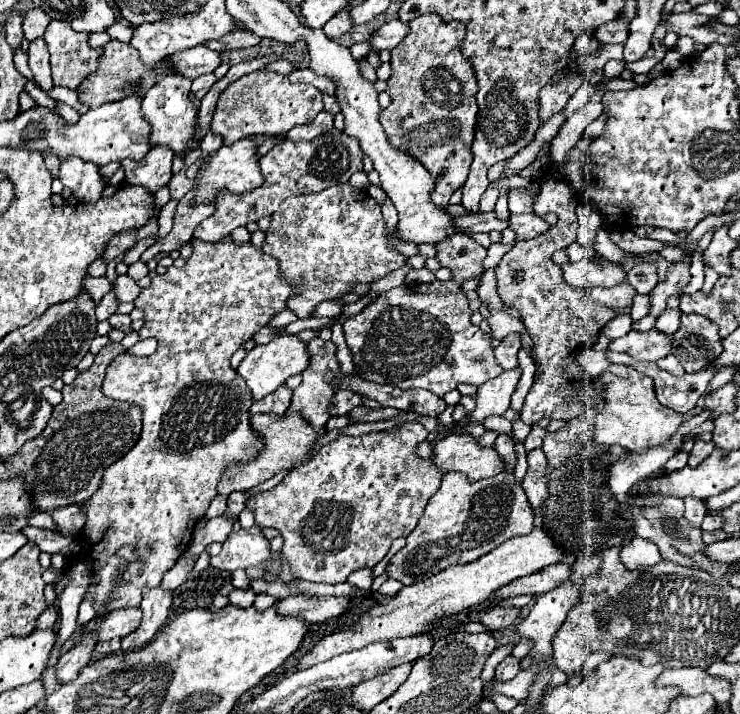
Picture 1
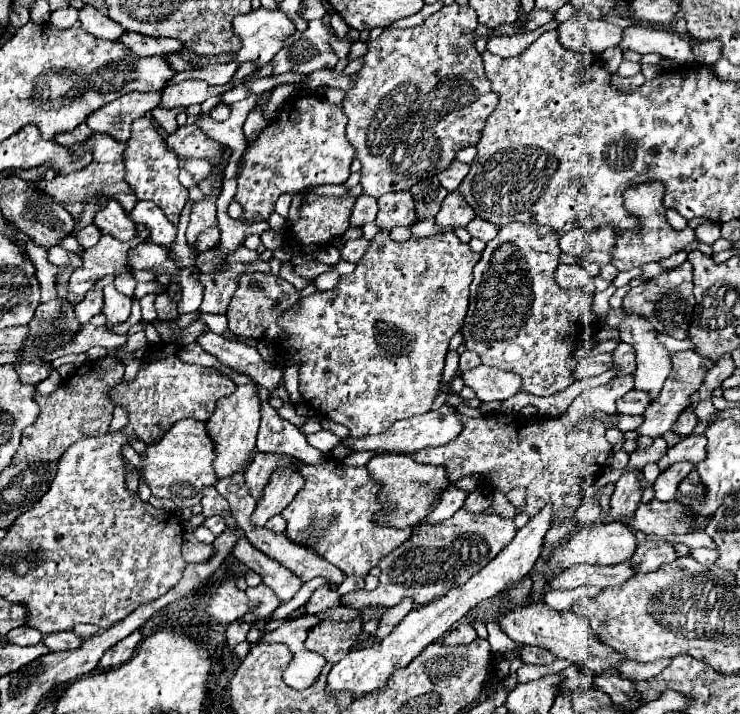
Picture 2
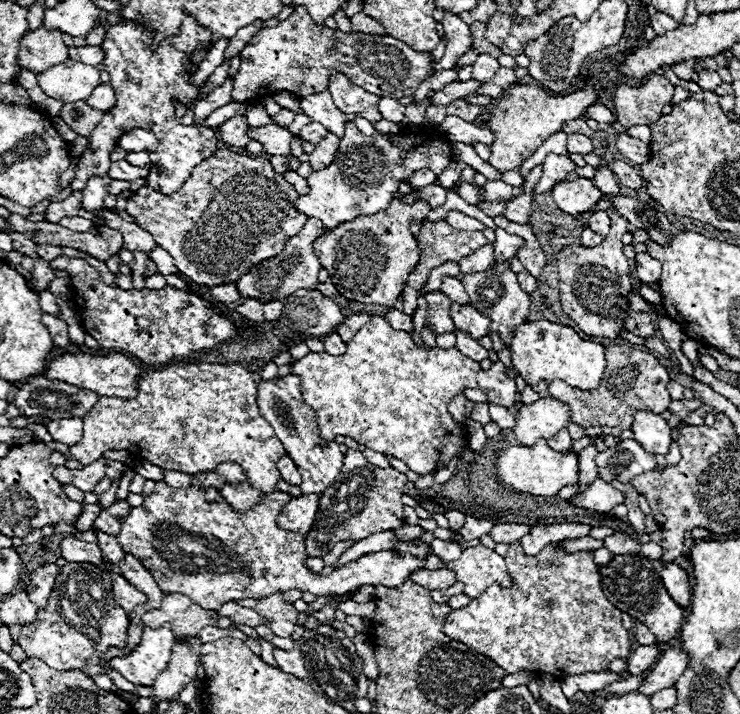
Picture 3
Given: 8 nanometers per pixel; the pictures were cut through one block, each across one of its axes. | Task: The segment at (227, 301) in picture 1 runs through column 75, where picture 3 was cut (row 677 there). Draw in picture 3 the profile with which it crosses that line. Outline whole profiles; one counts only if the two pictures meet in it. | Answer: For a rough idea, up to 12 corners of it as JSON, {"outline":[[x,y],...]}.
{"outline":[[594,552],[504,558],[444,634],[506,674],[564,678],[628,658]]}

